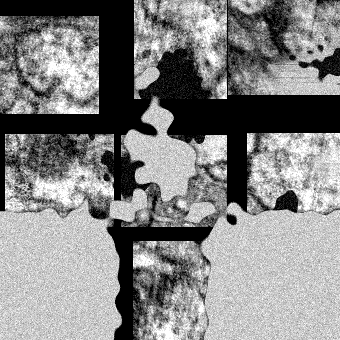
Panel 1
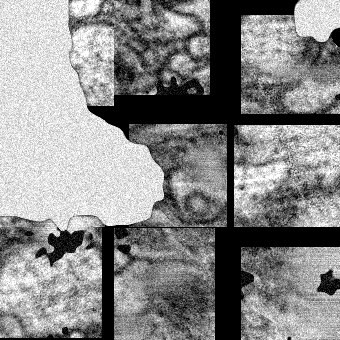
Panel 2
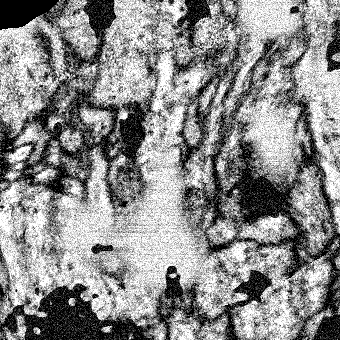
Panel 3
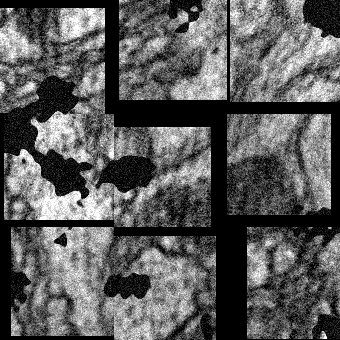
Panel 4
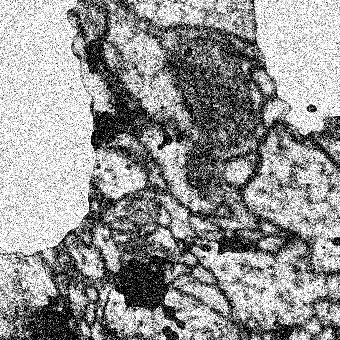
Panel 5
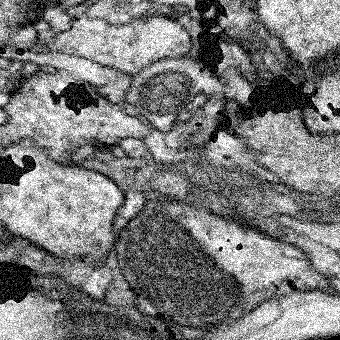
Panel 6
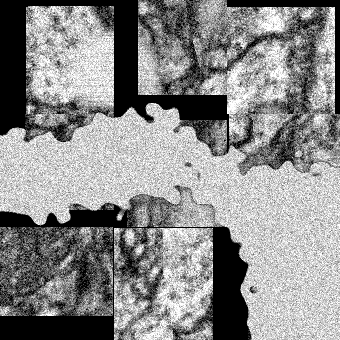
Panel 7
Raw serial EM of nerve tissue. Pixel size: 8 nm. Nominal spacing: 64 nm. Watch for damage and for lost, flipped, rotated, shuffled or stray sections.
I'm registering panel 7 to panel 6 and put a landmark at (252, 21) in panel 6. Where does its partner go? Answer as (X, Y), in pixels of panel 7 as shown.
(71, 113)

